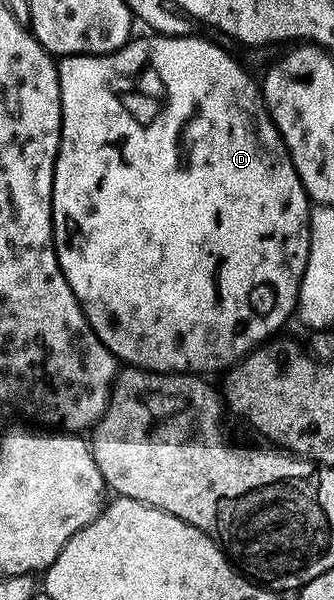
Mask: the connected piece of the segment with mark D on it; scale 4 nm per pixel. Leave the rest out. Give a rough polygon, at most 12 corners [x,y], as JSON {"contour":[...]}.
{"contour":[[207,38],[58,59],[51,227],[116,359],[227,372],[312,203]]}

